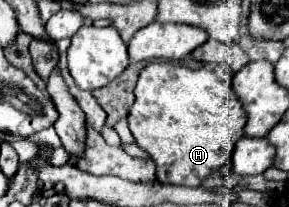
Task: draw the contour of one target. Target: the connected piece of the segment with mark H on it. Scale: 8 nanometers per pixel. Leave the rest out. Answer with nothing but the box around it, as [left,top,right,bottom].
[128,62,246,186]

